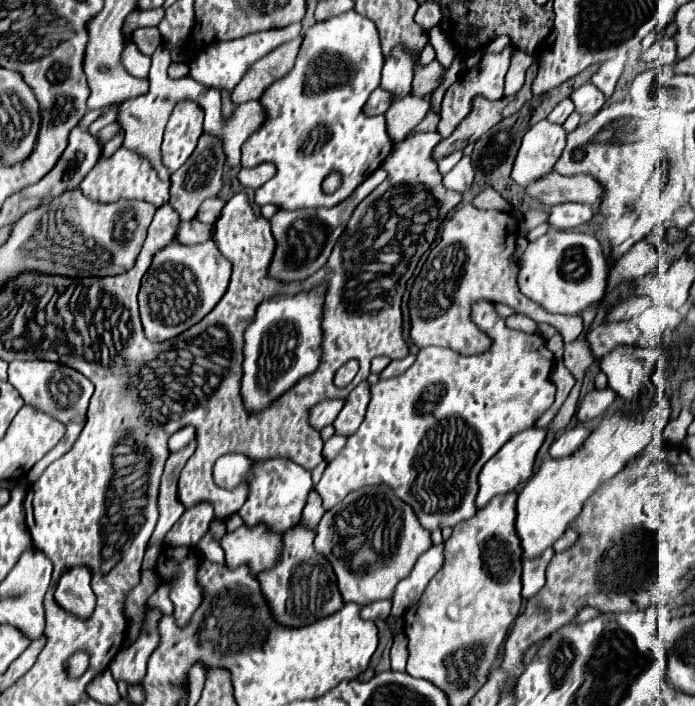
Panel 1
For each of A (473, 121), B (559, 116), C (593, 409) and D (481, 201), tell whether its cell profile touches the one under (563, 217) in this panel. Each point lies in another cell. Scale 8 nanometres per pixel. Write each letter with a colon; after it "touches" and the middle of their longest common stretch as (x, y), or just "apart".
A: apart
B: apart
C: apart
D: apart

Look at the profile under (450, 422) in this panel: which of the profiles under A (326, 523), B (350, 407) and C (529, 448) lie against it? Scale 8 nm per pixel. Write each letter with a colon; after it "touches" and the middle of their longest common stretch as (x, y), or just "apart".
A: touches (394, 493)
B: touches (365, 412)
C: touches (491, 457)

